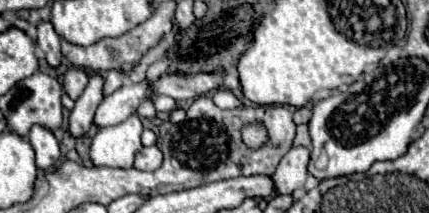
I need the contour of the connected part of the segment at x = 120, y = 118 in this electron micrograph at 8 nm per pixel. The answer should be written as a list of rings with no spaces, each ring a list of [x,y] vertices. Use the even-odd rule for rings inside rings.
[[[141,81],[137,85],[123,85],[121,89],[117,89],[115,93],[111,93],[103,99],[103,103],[99,105],[97,115],[93,119],[95,127],[103,129],[109,125],[123,123],[129,115],[135,113],[137,105],[141,101],[145,101],[147,95],[149,95],[149,89],[147,89],[145,81]]]

